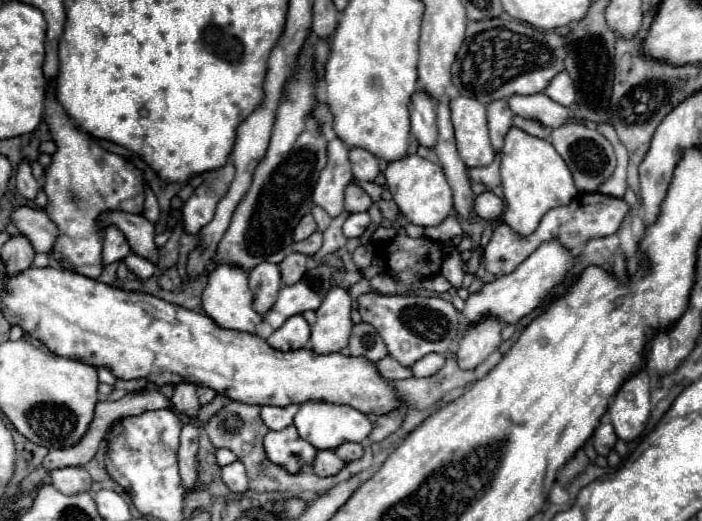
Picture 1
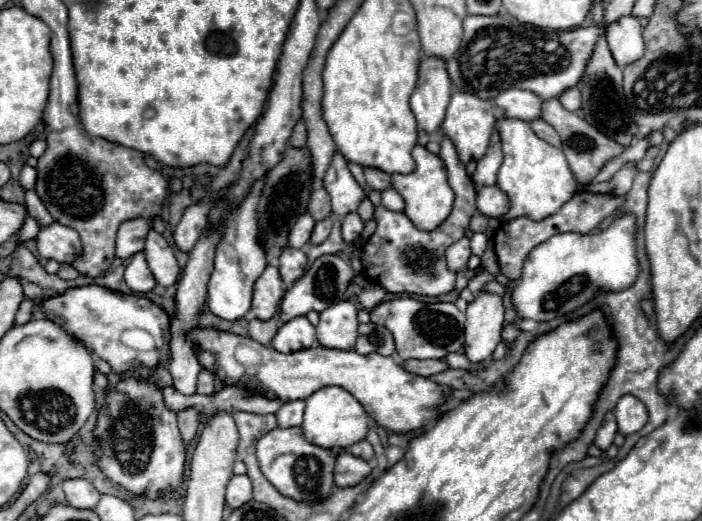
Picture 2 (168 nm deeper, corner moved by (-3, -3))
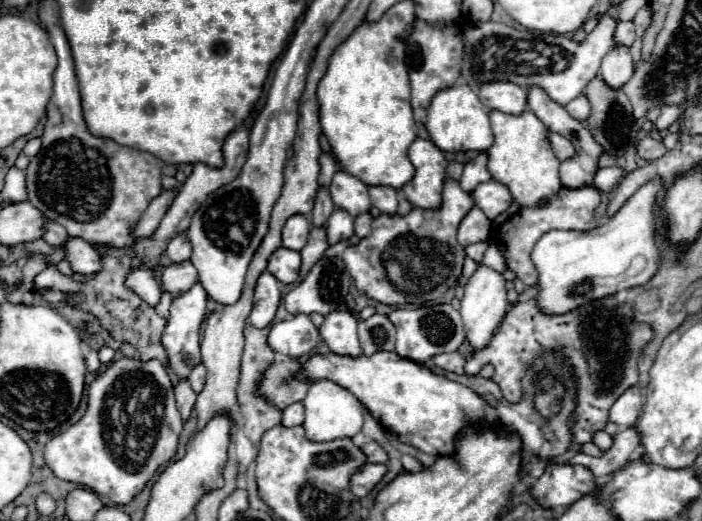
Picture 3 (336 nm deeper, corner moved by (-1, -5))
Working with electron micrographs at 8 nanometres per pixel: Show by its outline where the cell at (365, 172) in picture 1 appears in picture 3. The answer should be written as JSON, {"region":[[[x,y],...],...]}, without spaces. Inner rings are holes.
{"region":[[[370,186],[370,200],[384,214],[396,214],[398,198],[400,198],[398,190],[390,186]]]}

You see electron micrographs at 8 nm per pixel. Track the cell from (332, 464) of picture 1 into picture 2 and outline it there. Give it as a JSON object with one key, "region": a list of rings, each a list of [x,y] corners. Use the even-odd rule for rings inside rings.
{"region":[[[342,452],[342,454],[338,456],[338,462],[336,462],[334,482],[336,482],[338,488],[358,486],[370,472],[372,472],[370,462],[360,460],[358,456],[352,456],[352,454]]]}

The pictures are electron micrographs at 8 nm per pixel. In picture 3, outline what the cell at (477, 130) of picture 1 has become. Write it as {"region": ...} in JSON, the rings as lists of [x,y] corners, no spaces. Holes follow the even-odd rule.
{"region":[[[466,84],[452,86],[448,90],[438,92],[432,98],[426,112],[428,112],[426,130],[432,138],[432,142],[444,152],[450,152],[450,154],[468,152],[468,150],[484,152],[494,142],[494,136],[492,136],[492,130],[490,130],[490,120],[488,120],[490,112],[480,102],[480,98],[470,90],[470,86],[466,86]]]}

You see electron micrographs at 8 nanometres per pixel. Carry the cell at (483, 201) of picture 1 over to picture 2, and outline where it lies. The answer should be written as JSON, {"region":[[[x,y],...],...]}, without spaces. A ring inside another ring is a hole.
{"region":[[[482,186],[476,198],[478,212],[486,218],[500,218],[508,212],[510,200],[498,186]]]}

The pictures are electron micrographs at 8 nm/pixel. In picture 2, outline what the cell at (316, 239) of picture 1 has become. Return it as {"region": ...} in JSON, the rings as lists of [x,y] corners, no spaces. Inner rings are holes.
{"region":[[[328,216],[328,218],[324,218],[324,220],[320,220],[320,222],[316,222],[316,226],[314,226],[314,232],[312,232],[312,244],[320,244],[320,242],[324,242],[326,238],[328,238],[328,234],[330,234],[330,228],[332,228],[332,216]]]}

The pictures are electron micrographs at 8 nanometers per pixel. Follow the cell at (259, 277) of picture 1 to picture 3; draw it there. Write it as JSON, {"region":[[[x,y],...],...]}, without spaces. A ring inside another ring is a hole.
{"region":[[[262,272],[254,290],[254,308],[248,316],[248,322],[254,328],[270,326],[276,316],[280,298],[280,282],[270,272]]]}

